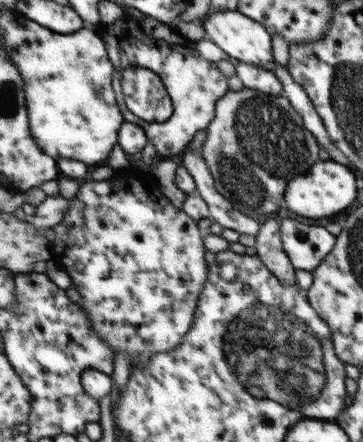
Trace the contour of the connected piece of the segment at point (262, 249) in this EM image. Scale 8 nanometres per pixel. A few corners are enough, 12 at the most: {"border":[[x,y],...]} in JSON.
{"border":[[280,219],[255,235],[256,255],[282,285],[296,284],[296,268],[283,250]]}

